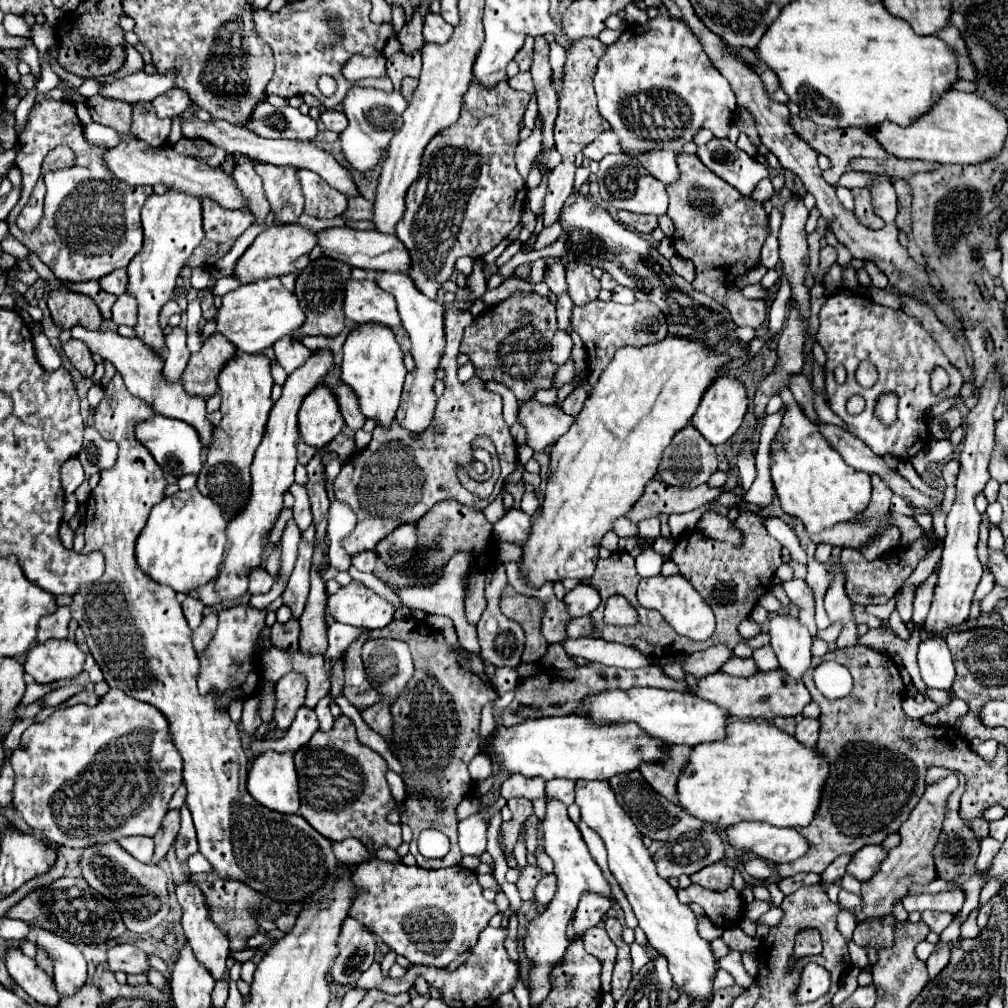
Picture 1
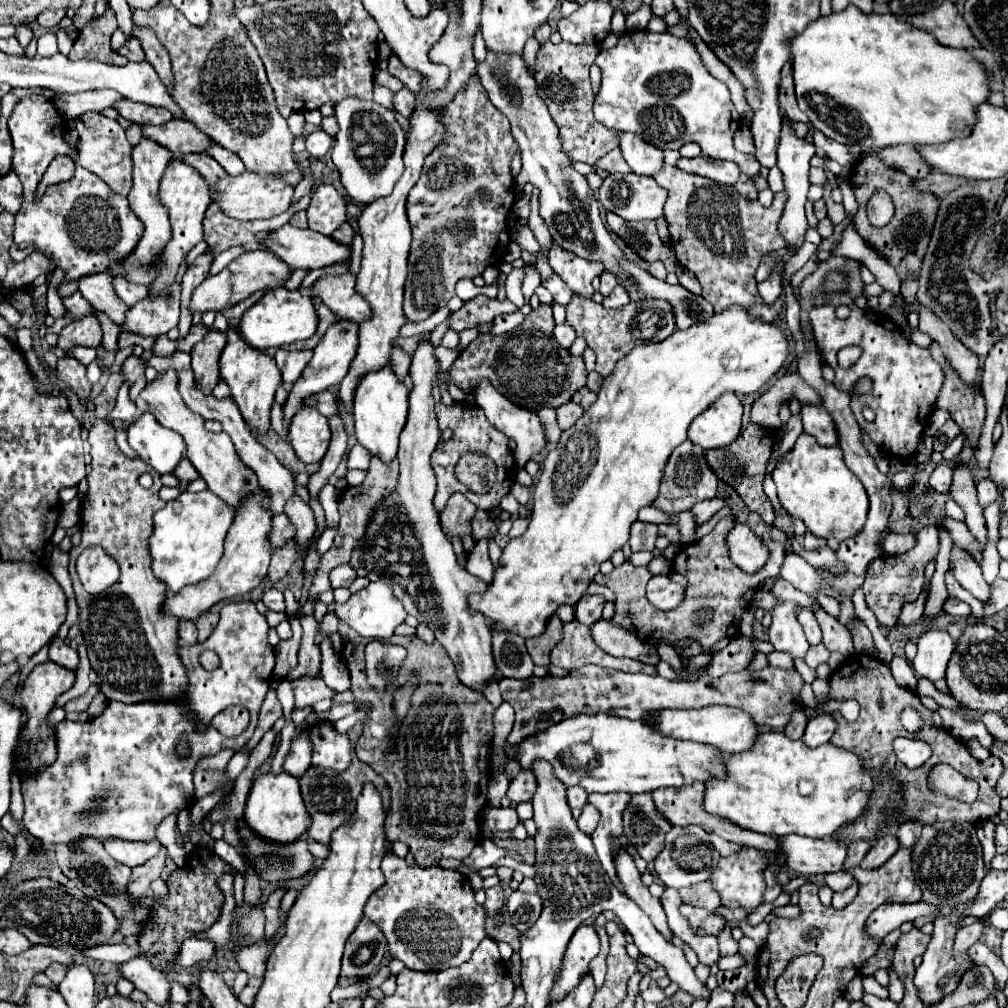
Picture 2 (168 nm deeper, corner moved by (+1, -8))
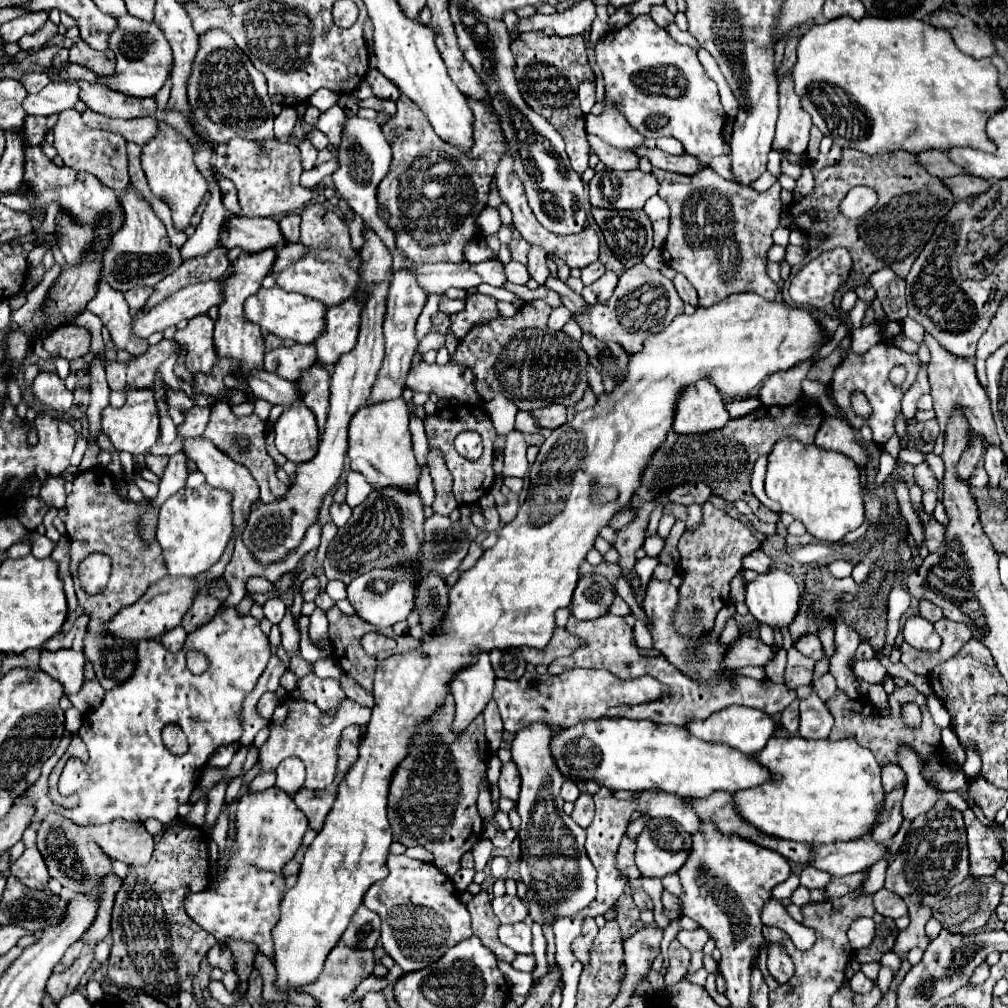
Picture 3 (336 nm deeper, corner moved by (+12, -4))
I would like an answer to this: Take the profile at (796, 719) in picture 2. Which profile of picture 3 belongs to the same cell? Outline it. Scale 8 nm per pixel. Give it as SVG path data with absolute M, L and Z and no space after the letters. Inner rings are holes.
M794 700L784 712L782 712L782 726L796 734L798 732L798 722L800 722L800 716L798 716L798 700Z

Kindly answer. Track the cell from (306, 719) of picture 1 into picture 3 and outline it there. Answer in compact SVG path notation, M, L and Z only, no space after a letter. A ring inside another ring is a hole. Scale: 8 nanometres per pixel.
M286 758L278 766L276 788L294 796L304 786L304 764L298 758Z

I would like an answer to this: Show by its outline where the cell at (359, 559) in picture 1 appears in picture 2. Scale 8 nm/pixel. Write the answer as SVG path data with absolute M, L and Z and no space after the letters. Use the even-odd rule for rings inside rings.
M343 564L331 572L331 586L333 588L339 588L339 586L349 588L355 582L355 578L357 578L355 568L349 568L349 564Z

